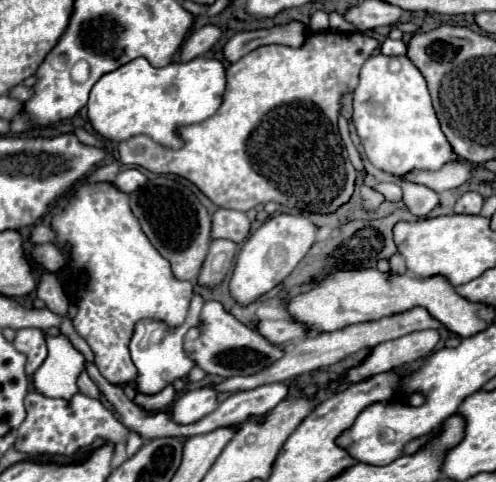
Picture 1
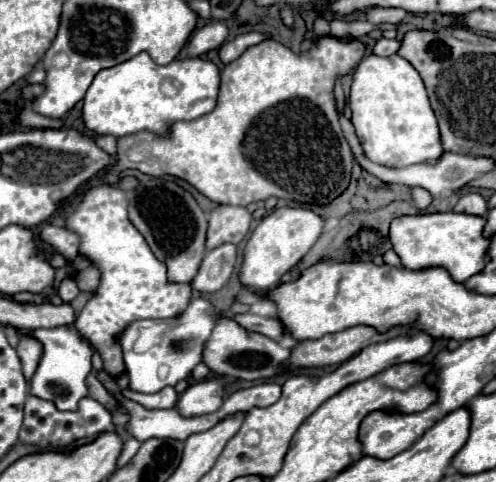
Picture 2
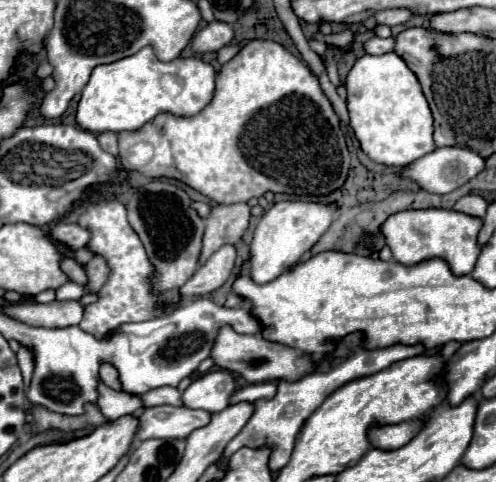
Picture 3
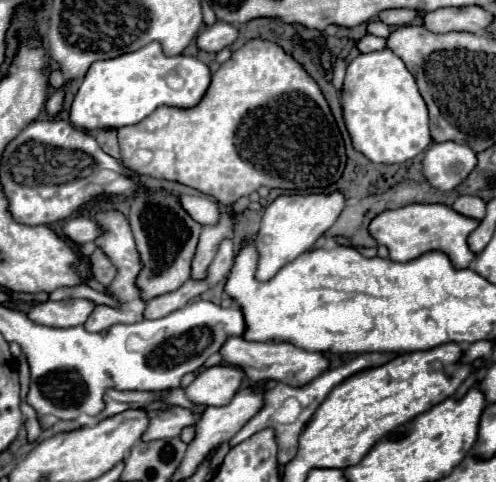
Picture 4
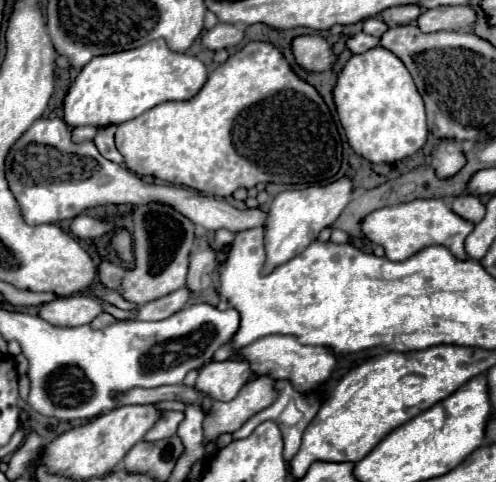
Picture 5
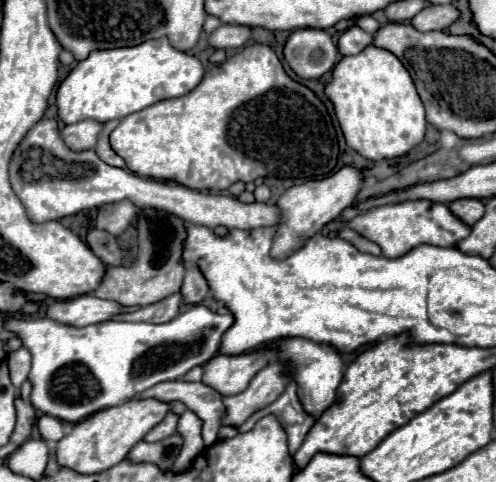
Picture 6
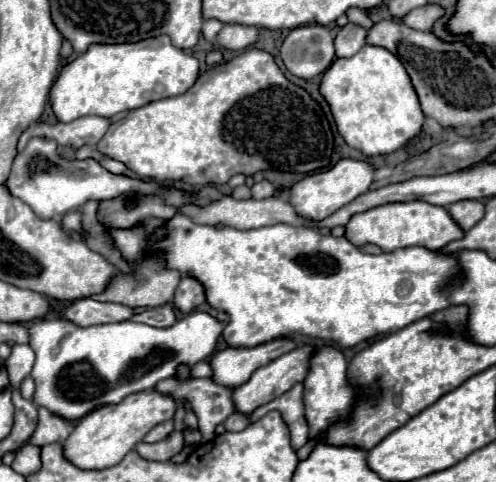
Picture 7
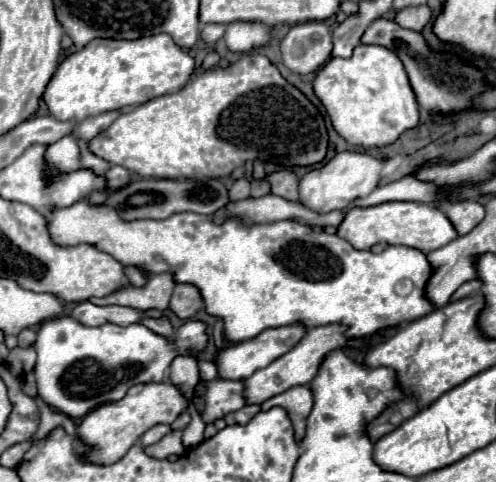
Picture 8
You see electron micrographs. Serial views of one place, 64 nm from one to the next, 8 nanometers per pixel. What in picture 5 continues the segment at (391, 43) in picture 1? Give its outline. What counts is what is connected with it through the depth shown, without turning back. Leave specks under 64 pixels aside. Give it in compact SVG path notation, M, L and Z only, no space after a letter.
M358 32L358 34L354 34L346 40L346 48L352 54L362 54L362 52L374 48L374 46L378 46L378 38L370 36L370 34L364 34L364 32Z

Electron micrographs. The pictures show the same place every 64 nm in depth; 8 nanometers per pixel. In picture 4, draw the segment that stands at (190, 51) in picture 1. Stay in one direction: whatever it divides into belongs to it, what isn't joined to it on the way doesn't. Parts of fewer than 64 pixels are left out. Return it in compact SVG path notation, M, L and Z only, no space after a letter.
M216 22L214 26L210 28L204 28L196 42L198 42L198 48L200 50L206 50L206 52L220 52L222 48L234 44L238 40L238 28L232 26L232 24L226 24L226 22Z

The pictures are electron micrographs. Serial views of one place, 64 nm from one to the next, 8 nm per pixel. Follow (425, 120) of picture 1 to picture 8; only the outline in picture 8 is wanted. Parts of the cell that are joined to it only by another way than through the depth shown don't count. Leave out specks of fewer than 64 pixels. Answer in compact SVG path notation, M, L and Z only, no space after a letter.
M358 44L350 58L330 58L314 76L312 82L314 94L324 104L334 130L352 146L374 148L394 142L404 130L418 124L418 104L414 106L414 92L410 88L406 70L400 58L384 46L366 46Z

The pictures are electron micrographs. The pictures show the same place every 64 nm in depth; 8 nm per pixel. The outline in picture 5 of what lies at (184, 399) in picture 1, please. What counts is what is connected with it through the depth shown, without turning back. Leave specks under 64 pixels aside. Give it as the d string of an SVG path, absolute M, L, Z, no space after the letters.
M230 358L222 362L210 362L200 368L196 388L208 394L212 400L232 400L242 386L254 376L248 360Z

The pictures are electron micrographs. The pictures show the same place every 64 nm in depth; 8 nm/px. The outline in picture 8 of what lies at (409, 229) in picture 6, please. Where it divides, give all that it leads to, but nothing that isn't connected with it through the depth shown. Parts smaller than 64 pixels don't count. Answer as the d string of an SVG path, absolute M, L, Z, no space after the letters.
M392 202L392 204L376 204L372 208L350 208L344 214L342 222L338 224L336 234L348 240L356 250L370 250L370 246L386 242L392 246L416 248L424 254L442 248L444 244L452 242L458 236L452 222L440 208L422 202Z

